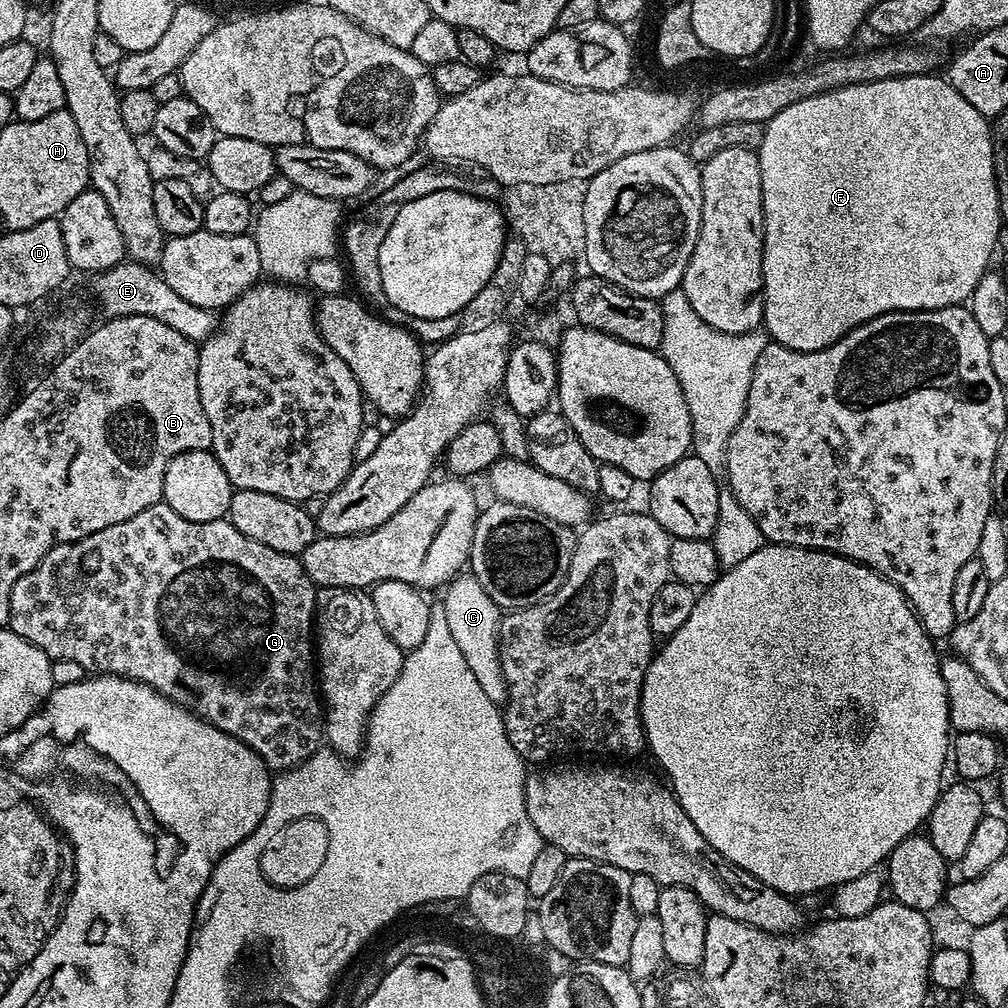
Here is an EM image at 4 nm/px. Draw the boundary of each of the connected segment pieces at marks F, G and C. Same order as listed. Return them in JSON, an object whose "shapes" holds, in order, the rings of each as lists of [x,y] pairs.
{"shapes":[[[[929,74],[927,76],[903,76],[902,78],[886,78],[878,82],[866,82],[865,84],[851,84],[845,88],[835,88],[829,92],[823,92],[810,98],[802,98],[794,102],[794,106],[786,106],[773,120],[764,125],[764,137],[762,146],[758,149],[760,157],[760,173],[762,174],[762,210],[764,211],[764,257],[762,258],[762,274],[764,275],[764,323],[763,331],[775,343],[786,346],[790,350],[799,352],[813,352],[822,350],[834,342],[838,342],[851,328],[857,328],[860,324],[870,322],[887,312],[925,312],[935,308],[954,308],[963,305],[971,297],[974,286],[978,286],[978,278],[989,271],[992,260],[992,251],[996,248],[996,227],[1001,227],[999,206],[996,202],[996,162],[994,159],[994,132],[989,121],[954,86],[949,84],[943,75]]],[[[161,502],[150,506],[146,510],[142,510],[142,514],[134,514],[134,518],[126,518],[126,522],[118,522],[114,526],[106,526],[106,530],[98,530],[86,538],[75,540],[69,544],[57,544],[51,548],[38,562],[38,566],[34,566],[34,570],[30,570],[30,574],[22,574],[22,578],[18,578],[18,582],[14,582],[14,590],[10,594],[10,622],[8,627],[11,628],[14,634],[26,638],[26,642],[38,646],[38,650],[45,652],[51,661],[65,660],[66,662],[78,662],[78,666],[82,666],[85,673],[88,674],[121,676],[127,680],[136,680],[139,684],[150,685],[164,699],[172,700],[175,704],[181,704],[183,708],[187,708],[188,711],[199,716],[207,724],[213,724],[218,730],[222,730],[226,734],[230,734],[235,740],[243,742],[250,750],[254,750],[260,755],[269,769],[287,770],[289,768],[297,768],[306,758],[313,756],[325,739],[322,700],[318,695],[318,672],[314,667],[314,613],[316,610],[317,591],[317,585],[313,584],[303,566],[300,565],[299,555],[291,552],[270,550],[270,546],[262,546],[262,542],[254,542],[254,538],[246,538],[246,534],[242,534],[237,530],[231,520],[227,518],[215,520],[214,522],[190,522],[186,518],[182,518],[182,514],[174,514],[174,510],[170,510],[168,504]]],[[[470,572],[459,573],[449,581],[444,591],[446,594],[442,611],[446,614],[446,622],[449,623],[454,642],[461,649],[466,664],[473,671],[474,678],[477,679],[486,696],[497,706],[503,705],[508,698],[508,687],[502,674],[499,653],[502,610],[482,589],[476,576]]]]}

